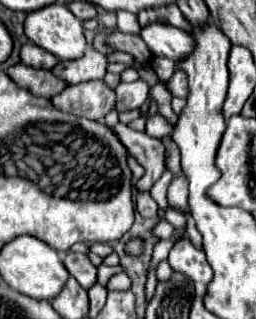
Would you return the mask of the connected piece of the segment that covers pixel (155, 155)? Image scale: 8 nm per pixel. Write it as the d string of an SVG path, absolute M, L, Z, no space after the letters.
M116 124L112 130L118 140L122 140L124 148L132 156L136 156L136 160L146 170L146 174L136 182L136 188L150 190L164 172L164 144L158 138L148 136L146 132L136 132L124 124Z

